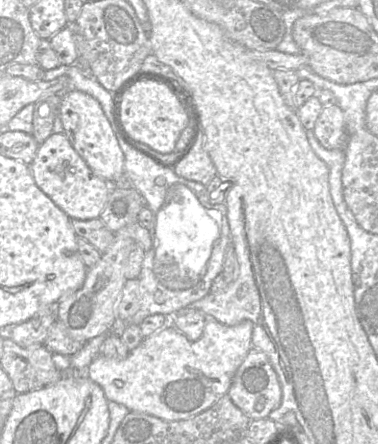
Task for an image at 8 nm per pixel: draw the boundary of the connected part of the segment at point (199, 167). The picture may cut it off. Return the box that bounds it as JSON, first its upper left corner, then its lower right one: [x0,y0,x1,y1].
[173,134,218,185]

